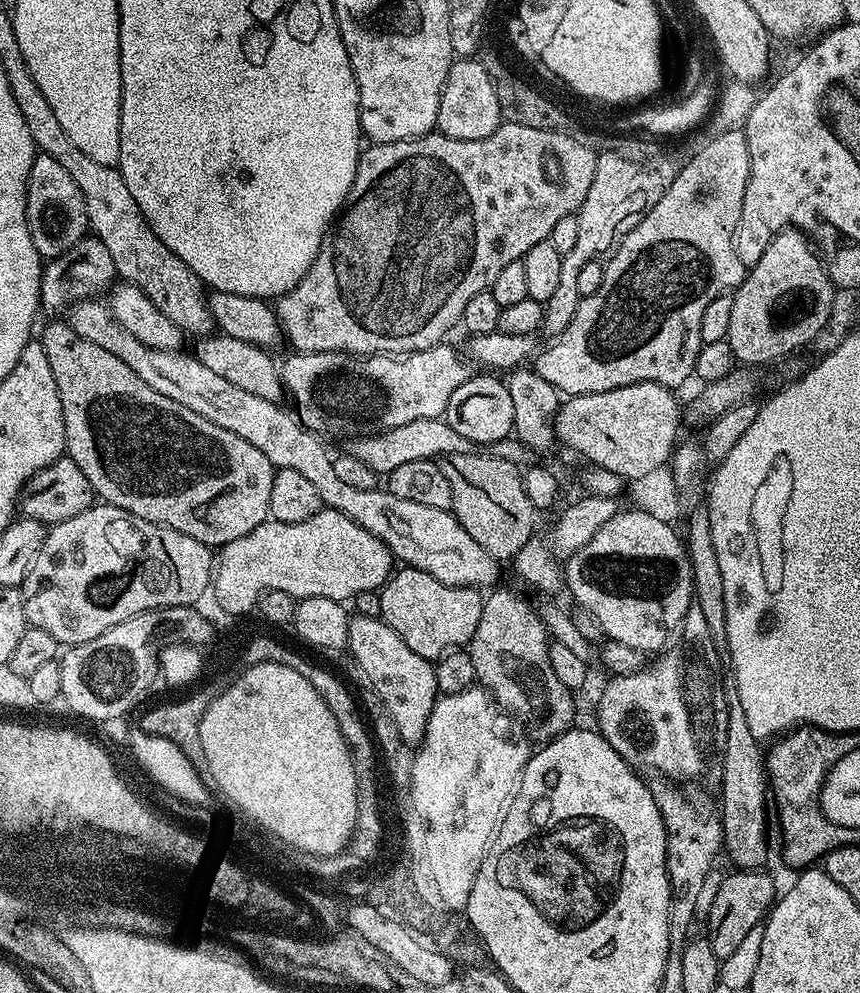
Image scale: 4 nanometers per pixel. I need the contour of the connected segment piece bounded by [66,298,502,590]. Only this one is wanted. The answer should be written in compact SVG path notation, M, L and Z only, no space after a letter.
M93 298L73 304L67 309L66 323L74 330L74 334L86 338L86 342L94 342L94 346L102 346L102 350L114 354L114 358L126 362L126 366L130 366L130 370L134 370L134 374L138 374L146 386L158 390L158 394L166 394L166 398L174 398L174 402L186 406L186 410L202 414L202 418L214 422L214 426L222 426L222 430L230 430L230 434L246 438L250 446L258 446L258 450L270 458L273 468L285 468L303 474L318 490L323 507L338 510L346 514L346 518L370 530L370 534L377 536L401 565L422 570L438 578L438 582L455 588L488 590L497 583L495 580L500 576L501 561L482 550L482 546L474 542L474 538L463 529L451 511L409 502L379 487L374 490L354 490L354 486L338 479L332 456L324 449L325 441L308 429L295 411L288 409L287 412L280 404L266 402L266 398L258 398L226 382L226 378L202 366L195 354L188 353L187 356L184 350L158 350L138 342L130 330L112 319L111 307L100 302Z

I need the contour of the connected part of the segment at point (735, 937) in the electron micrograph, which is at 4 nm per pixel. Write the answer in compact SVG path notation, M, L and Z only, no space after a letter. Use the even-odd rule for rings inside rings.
M732 870L721 882L712 896L712 905L708 908L708 932L706 938L721 961L730 958L750 930L761 927L762 921L772 911L777 899L776 884L764 870Z

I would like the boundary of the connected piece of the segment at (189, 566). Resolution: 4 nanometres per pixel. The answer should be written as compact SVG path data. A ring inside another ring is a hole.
M96 502L93 503L92 507L82 510L82 514L74 514L74 518L66 518L66 522L51 525L47 529L42 542L42 550L38 550L38 554L34 558L34 562L30 566L30 570L26 574L22 585L24 618L31 627L38 630L46 630L46 634L52 635L62 646L81 644L82 642L90 642L90 638L98 638L98 634L106 634L106 630L110 630L110 626L118 626L118 622L126 622L126 618L131 616L137 616L143 612L152 612L155 608L195 605L197 602L200 602L196 600L203 598L204 591L207 588L209 591L213 580L214 552L209 545L198 542L178 530L170 530L161 524L146 522L146 518L138 518L134 514L130 514L113 504Z

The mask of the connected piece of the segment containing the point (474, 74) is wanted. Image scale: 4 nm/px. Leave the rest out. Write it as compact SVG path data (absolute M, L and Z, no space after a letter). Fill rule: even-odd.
M476 58L453 59L440 95L436 119L439 135L459 140L481 140L494 134L494 130L500 127L501 123L496 87L483 63Z

